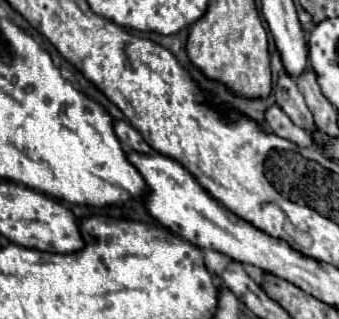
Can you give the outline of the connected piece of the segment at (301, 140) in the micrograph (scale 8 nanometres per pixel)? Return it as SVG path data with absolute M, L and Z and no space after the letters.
M271 105L271 107L267 109L267 113L265 113L265 121L267 121L267 127L269 127L275 135L279 135L279 137L289 139L289 141L293 141L293 143L297 143L297 145L303 145L303 147L313 145L313 137L311 137L305 129L297 127L297 125L281 111L281 107Z

